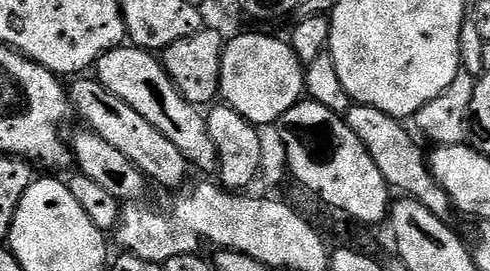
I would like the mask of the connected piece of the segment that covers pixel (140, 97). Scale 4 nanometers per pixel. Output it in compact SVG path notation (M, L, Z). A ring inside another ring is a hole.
M122 44L114 50L97 57L95 63L95 77L97 81L107 88L107 92L115 92L123 104L131 104L143 120L155 124L179 152L189 161L190 167L212 171L217 161L217 154L213 150L213 141L207 132L205 114L198 107L192 106L185 98L181 97L179 88L171 80L165 70L160 57L156 53L142 50L139 46Z

